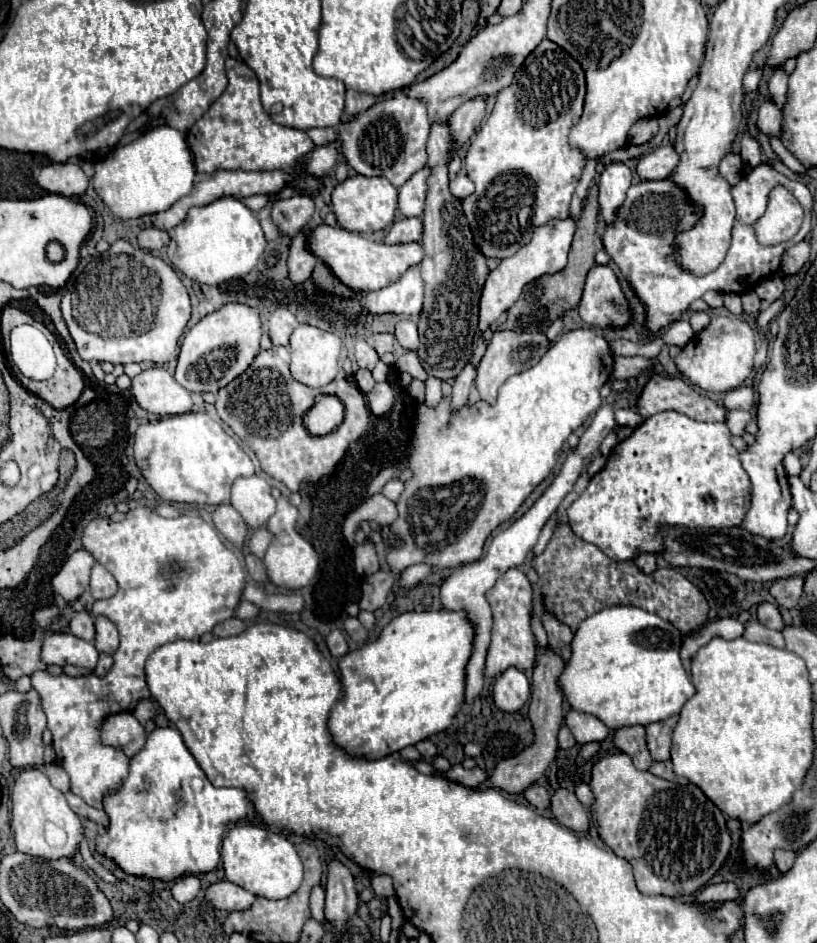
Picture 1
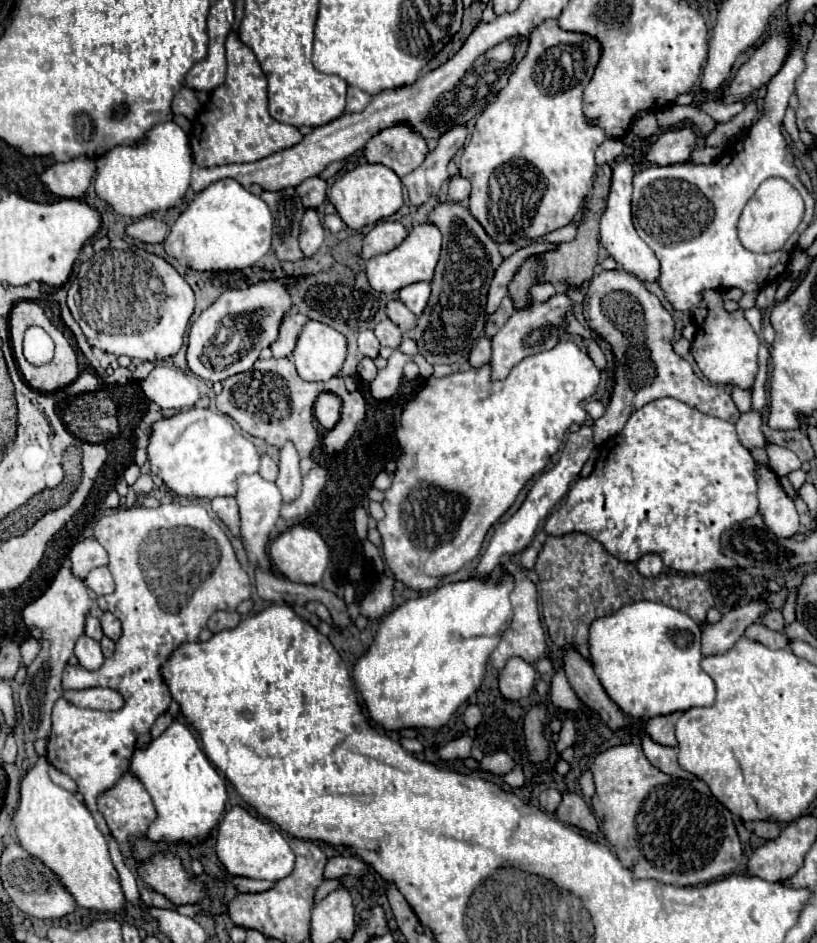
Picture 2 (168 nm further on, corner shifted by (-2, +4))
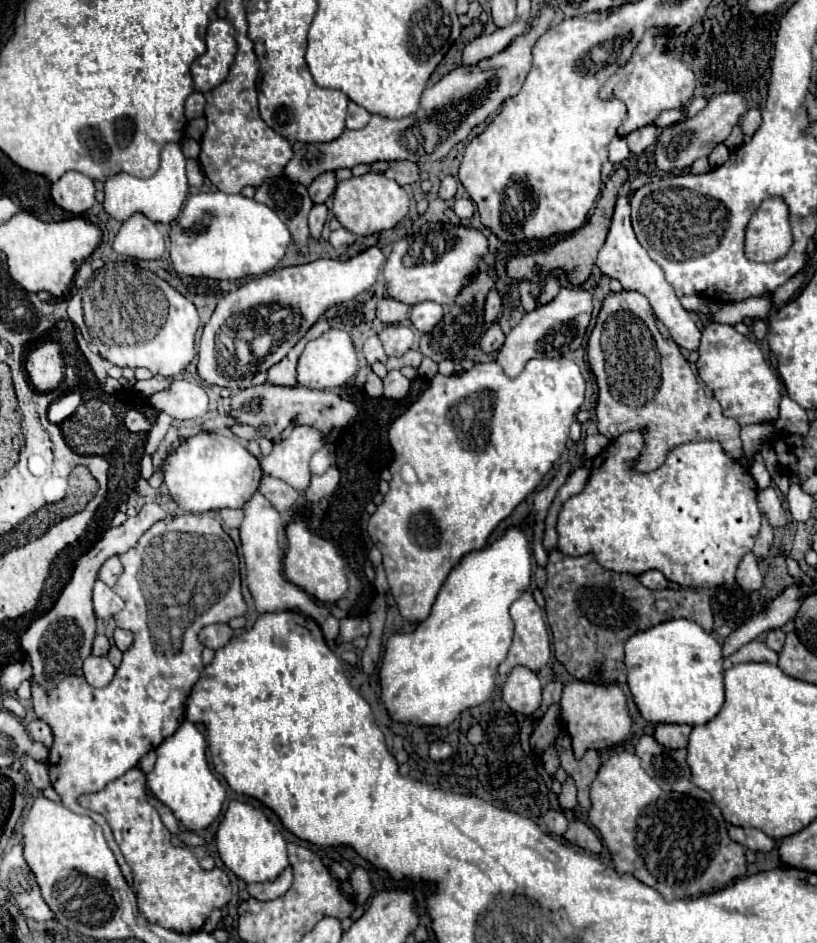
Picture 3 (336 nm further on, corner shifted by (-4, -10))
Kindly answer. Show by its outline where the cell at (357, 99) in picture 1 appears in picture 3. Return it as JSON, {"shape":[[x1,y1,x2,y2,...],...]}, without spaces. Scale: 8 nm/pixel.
{"shape":[[349,102,349,110,347,110,347,128,349,130,359,130,359,128,367,126,369,120,371,120,371,114,365,108,357,106,355,102]]}

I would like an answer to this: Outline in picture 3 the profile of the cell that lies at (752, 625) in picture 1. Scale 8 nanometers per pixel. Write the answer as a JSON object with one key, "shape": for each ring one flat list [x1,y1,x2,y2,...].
{"shape":[[753,640,745,646,741,646,737,652,733,652,731,656,725,658,723,668,731,668,739,662,767,662,767,664,777,664,777,652,773,652,771,648,767,648,765,642,761,640]]}

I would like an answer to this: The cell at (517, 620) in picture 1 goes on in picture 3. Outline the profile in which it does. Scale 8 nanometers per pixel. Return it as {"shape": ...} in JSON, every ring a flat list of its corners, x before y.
{"shape":[[531,592,521,594,521,598,513,602,511,618,515,624,515,636,507,658,499,666,499,674,507,676,509,670,519,664,539,672,549,662,551,646,541,608,535,604]]}

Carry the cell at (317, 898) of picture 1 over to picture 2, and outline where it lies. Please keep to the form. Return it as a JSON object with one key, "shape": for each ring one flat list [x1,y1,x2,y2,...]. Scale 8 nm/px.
{"shape":[[337,856,337,858,331,858,325,866,325,872,323,872,323,878,325,880,331,880,331,878,341,878,341,876,363,877,368,874,368,866,357,857,344,857]]}

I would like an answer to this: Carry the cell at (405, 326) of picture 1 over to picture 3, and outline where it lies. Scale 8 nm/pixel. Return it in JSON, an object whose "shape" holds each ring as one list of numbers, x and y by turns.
{"shape":[[383,296,379,302,377,302,377,318,383,322,383,324,393,324,393,322,403,322,407,318,407,312,409,312,409,306,399,302,399,300,393,300,389,296]]}

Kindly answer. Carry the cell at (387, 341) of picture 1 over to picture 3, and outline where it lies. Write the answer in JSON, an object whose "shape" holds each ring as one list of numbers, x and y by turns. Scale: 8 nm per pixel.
{"shape":[[389,324,379,334,387,356,403,356,413,344,413,330,409,324]]}

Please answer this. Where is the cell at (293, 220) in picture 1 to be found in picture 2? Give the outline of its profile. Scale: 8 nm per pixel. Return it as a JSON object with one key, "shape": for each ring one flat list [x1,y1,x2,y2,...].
{"shape":[[315,176,297,186,297,196,301,198,303,206,309,210,309,208,317,208,325,200,325,190,327,190,327,182]]}

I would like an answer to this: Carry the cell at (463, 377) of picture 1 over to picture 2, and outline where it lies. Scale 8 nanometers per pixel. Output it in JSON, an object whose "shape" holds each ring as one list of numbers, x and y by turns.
{"shape":[[481,338,481,340,475,344,475,348,471,350,469,364,479,370,481,366,485,366,485,364,489,362,489,358,491,358,491,342,489,342,487,338]]}

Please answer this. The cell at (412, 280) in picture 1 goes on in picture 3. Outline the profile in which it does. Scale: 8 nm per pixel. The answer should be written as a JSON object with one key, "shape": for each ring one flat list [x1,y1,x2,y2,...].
{"shape":[[419,302,411,308,411,322,419,332,433,332,433,328,445,316,445,308,437,302]]}

